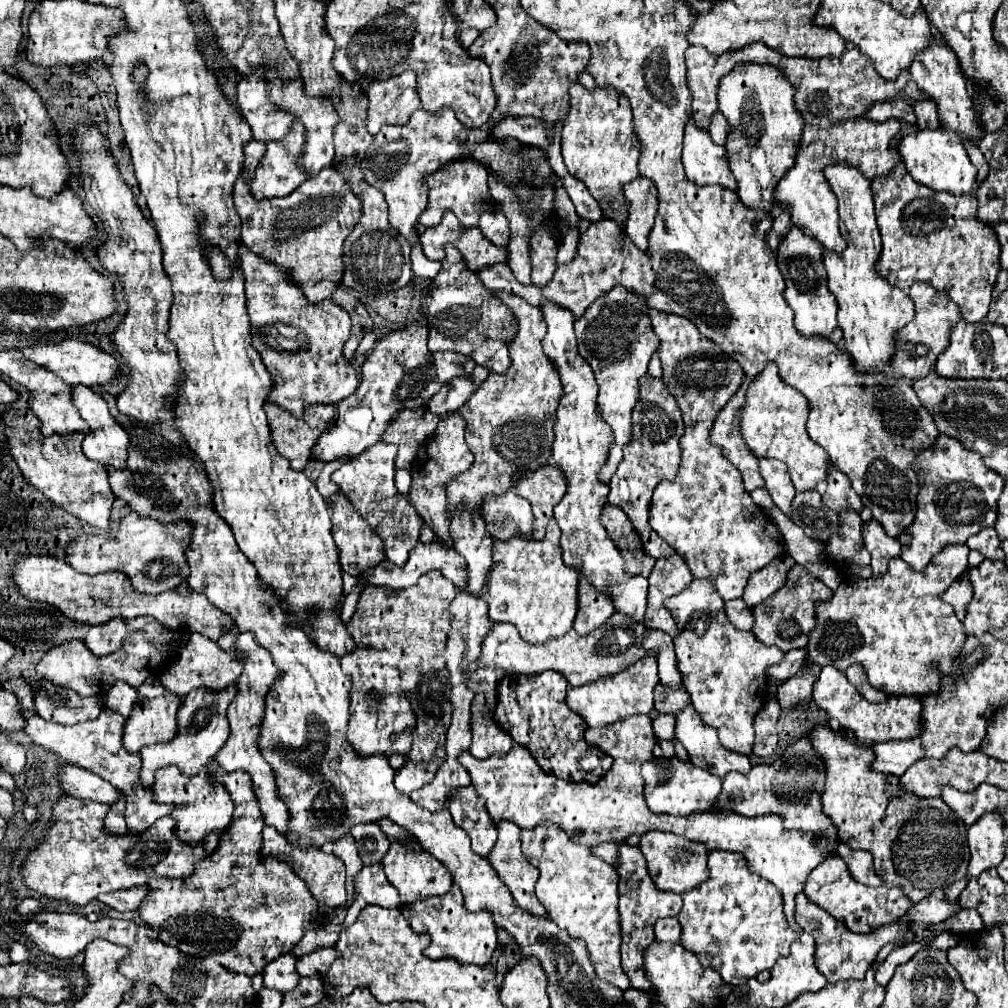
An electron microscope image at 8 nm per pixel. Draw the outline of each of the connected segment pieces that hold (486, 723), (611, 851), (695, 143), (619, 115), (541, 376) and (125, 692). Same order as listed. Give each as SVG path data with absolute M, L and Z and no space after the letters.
M479 694L471 704L471 748L469 752L475 758L489 758L493 754L505 754L513 740L511 736L493 720L485 706L485 698Z
M603 842L603 844L595 846L593 854L607 860L609 864L615 864L617 862L617 844L615 842Z
M689 118L685 126L681 160L689 182L719 184L737 190L735 178L727 166L725 146L715 144L707 130L699 130L699 126L695 126L693 118Z
M573 82L569 86L569 98L571 110L563 120L561 132L563 162L571 176L579 178L599 202L605 218L611 218L623 226L627 206L621 188L639 176L639 140L633 132L631 106L627 98L623 98L623 94L619 94L619 90L613 86L595 86L593 90L587 90L581 82Z
M495 290L499 298L517 318L519 330L509 346L511 366L503 375L489 373L487 379L475 390L475 394L457 412L465 418L465 442L473 452L475 460L471 470L457 474L447 482L449 500L449 534L453 550L467 560L467 586L469 596L477 596L487 582L491 568L491 546L493 538L479 518L479 506L483 498L507 494L513 488L511 474L519 470L537 470L545 466L551 458L553 444L553 424L555 410L561 398L561 380L553 370L553 364L541 350L541 340L545 336L545 320L537 306L521 300L517 294L507 294L507 290Z
M115 682L115 686L111 686L111 690L105 696L105 708L111 708L127 718L127 714L131 714L135 702L139 700L141 700L141 694L137 688L127 686L125 682Z

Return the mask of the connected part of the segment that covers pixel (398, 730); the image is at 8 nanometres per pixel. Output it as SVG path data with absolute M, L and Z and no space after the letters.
M357 648L353 654L341 660L343 672L351 678L351 716L349 730L345 734L347 742L359 756L373 754L407 754L413 744L415 714L411 702L401 690L401 676L397 666L391 666L391 656L377 654L375 650Z

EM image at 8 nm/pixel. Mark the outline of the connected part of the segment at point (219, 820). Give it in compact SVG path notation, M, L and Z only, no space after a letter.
M175 766L159 768L155 772L153 798L159 804L173 804L171 818L175 820L175 834L177 834L177 838L181 842L185 842L189 846L203 844L205 838L211 832L225 830L229 826L229 822L231 822L233 802L231 802L227 790L221 784L209 780L209 776L205 774L205 768L197 776L193 776L193 778L183 776L179 772L179 768L175 768Z

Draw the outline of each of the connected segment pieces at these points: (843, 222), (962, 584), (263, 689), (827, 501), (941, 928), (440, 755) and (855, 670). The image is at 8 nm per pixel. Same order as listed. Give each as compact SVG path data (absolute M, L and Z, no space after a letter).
M847 162L831 164L823 172L839 200L839 232L847 242L843 252L823 250L829 290L839 304L837 322L843 330L845 350L851 354L859 372L889 372L889 358L895 352L895 332L913 320L915 306L903 290L889 286L889 282L875 272L875 260L881 254L881 238L875 224L871 182L859 168L847 166Z
M959 576L959 578L953 582L953 586L951 586L949 590L945 590L945 594L943 594L943 602L951 604L953 610L955 610L955 614L957 614L957 618L963 620L963 616L965 616L965 608L967 608L967 604L969 604L971 596L973 596L973 592L971 592L971 584L967 582L967 578Z
M239 632L237 634L237 642L233 644L233 652L243 658L243 674L235 680L237 694L235 694L231 706L227 708L231 734L229 734L229 740L225 742L225 746L217 752L215 760L229 772L245 770L253 778L255 796L257 796L257 802L261 806L261 814L265 818L265 824L267 826L275 826L281 834L287 834L287 822L289 822L287 806L277 796L277 786L275 786L275 776L273 776L271 766L265 762L265 758L259 754L259 750L255 746L257 744L257 736L259 736L259 724L263 720L265 694L271 690L271 684L275 682L279 672L273 666L271 654L267 654L267 650L255 642L253 634Z
M831 468L827 474L827 490L823 492L823 504L835 512L839 510L861 510L861 498L853 490L849 478L839 472L837 468Z
M959 910L951 920L939 924L939 926L931 926L933 932L945 932L951 930L953 934L963 934L963 932L975 932L975 930L983 930L983 920L979 918L977 910Z
M439 746L433 754L431 762L421 762L415 764L411 760L407 760L397 772L395 772L395 788L403 794L411 794L413 790L425 786L427 782L431 782L431 778L435 778L435 772L439 768L439 764L443 762L443 758L447 758L445 746Z
M851 666L847 672L845 672L847 680L869 700L869 702L879 702L885 694L881 690L875 690L875 686L871 686L868 682L865 672L861 666Z

